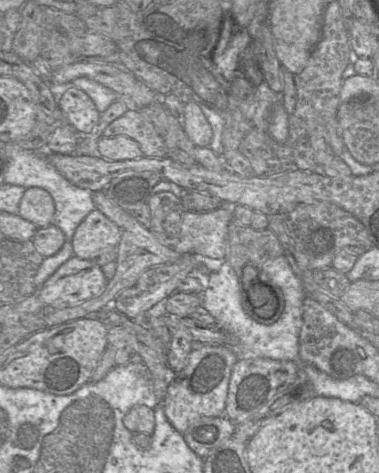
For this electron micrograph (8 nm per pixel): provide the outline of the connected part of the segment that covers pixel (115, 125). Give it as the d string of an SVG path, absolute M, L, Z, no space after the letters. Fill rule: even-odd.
M129 108L103 131L105 137L117 135L125 135L134 139L146 157L160 158L166 156L163 137L159 135L153 123L137 108Z

